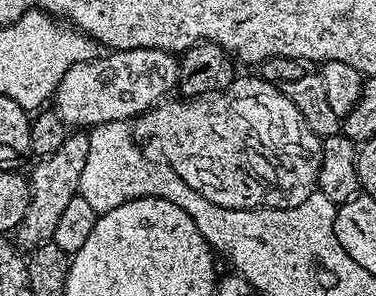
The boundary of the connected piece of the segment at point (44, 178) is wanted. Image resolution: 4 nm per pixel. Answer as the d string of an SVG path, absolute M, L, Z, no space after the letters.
M86 133L67 134L62 148L56 153L39 158L34 172L29 172L28 213L24 213L24 221L16 228L16 236L18 235L19 239L17 242L23 248L33 249L44 242L53 240L56 225L60 222L60 216L64 214L64 208L68 205L68 201L72 201L72 197L78 194L80 173L84 173L84 164L88 161L89 140L90 136Z

